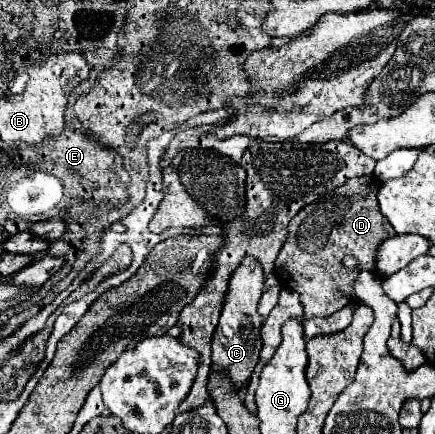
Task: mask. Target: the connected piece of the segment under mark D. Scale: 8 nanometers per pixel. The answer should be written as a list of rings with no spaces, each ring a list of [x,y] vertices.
[[[375,176],[349,178],[343,186],[327,194],[325,200],[307,204],[289,222],[289,238],[277,256],[275,274],[283,288],[301,296],[307,318],[331,316],[345,306],[359,304],[353,292],[353,282],[359,272],[345,270],[341,258],[353,254],[359,260],[359,268],[375,272],[379,244],[395,236],[395,230],[391,230],[391,224],[379,210],[377,192],[379,180]]]

